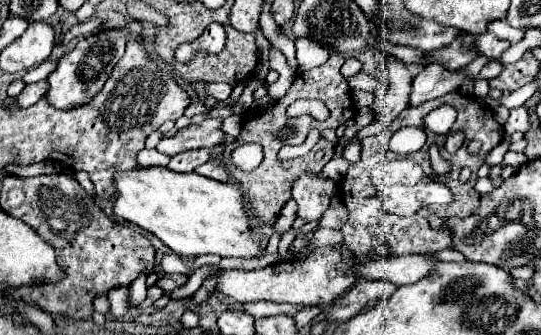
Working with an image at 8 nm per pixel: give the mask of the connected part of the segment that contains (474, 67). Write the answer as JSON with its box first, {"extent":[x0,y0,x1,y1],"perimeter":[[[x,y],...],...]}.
{"extent":[457,56,490,77],"perimeter":[[[479,56],[477,59],[472,61],[469,65],[463,67],[463,69],[459,69],[457,72],[464,72],[472,77],[476,77],[479,71],[490,61],[485,56]]]}

